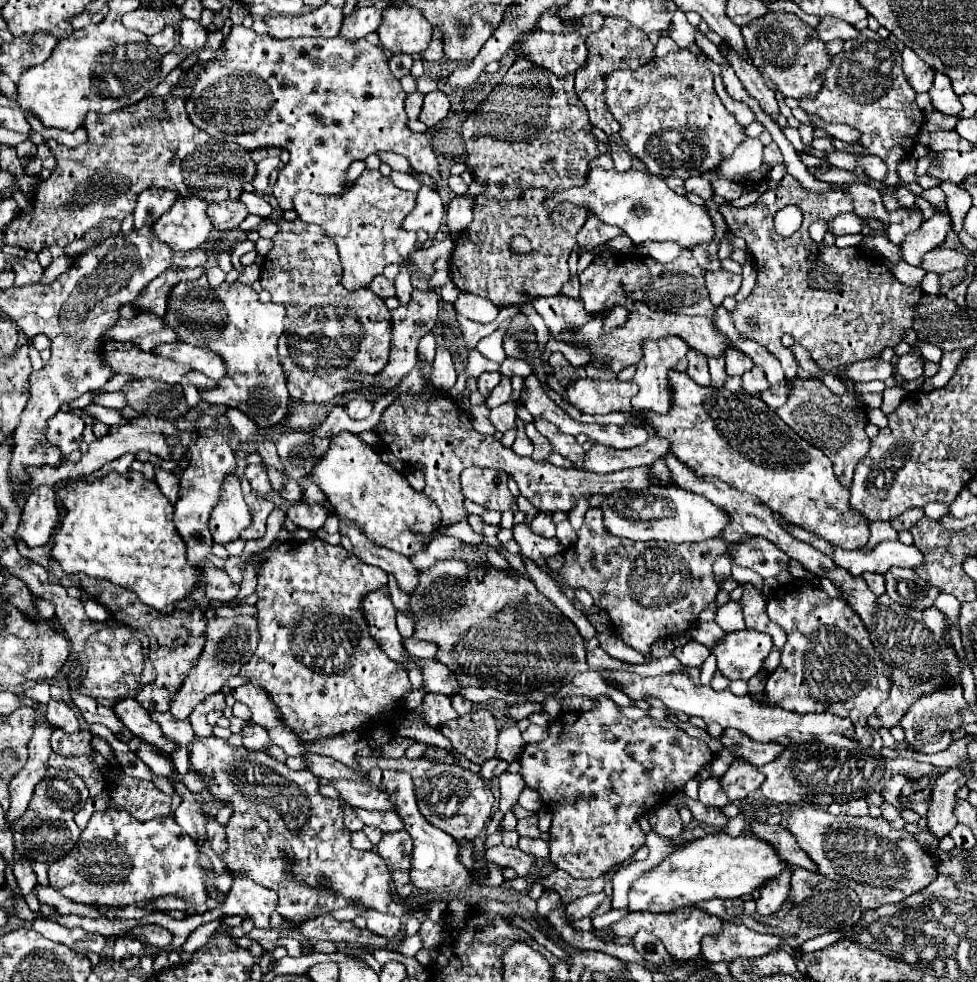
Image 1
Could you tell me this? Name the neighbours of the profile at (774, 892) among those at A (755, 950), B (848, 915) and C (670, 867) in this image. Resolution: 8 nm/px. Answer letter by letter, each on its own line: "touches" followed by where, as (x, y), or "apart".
A: apart
B: touches (784, 899)
C: touches (771, 879)

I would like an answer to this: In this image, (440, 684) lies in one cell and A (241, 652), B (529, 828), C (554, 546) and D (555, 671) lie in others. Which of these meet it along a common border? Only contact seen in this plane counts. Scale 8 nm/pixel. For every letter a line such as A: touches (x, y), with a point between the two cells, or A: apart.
A: apart
B: apart
C: apart
D: touches (450, 670)

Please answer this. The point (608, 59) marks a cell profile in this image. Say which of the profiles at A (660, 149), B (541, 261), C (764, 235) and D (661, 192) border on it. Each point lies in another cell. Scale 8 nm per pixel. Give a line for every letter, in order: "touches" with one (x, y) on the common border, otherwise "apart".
A: touches (605, 90)
B: touches (581, 100)
C: apart
D: apart

